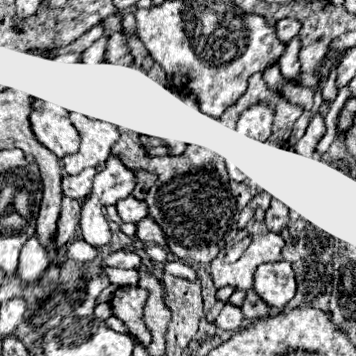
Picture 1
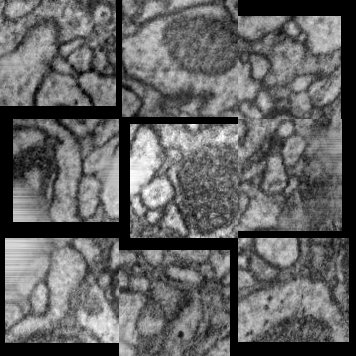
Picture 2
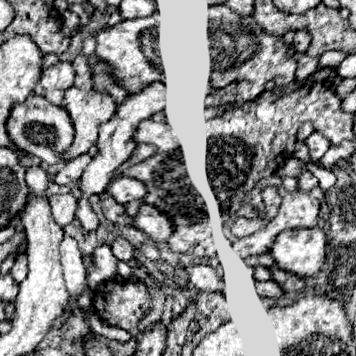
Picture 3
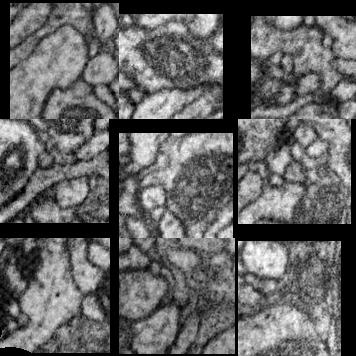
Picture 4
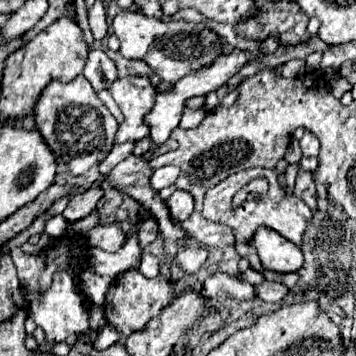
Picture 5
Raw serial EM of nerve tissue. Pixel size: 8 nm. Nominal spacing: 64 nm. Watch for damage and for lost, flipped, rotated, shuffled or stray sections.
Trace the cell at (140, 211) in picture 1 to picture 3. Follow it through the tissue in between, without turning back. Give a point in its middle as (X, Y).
(124, 188)

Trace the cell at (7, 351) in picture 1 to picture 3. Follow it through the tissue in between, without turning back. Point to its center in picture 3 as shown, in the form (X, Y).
(4, 287)

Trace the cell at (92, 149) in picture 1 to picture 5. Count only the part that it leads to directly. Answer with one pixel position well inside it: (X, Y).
(134, 95)

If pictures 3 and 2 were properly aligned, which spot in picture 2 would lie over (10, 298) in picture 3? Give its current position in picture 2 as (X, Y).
(36, 281)

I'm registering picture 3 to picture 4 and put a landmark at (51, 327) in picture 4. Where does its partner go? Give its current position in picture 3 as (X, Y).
(37, 335)

